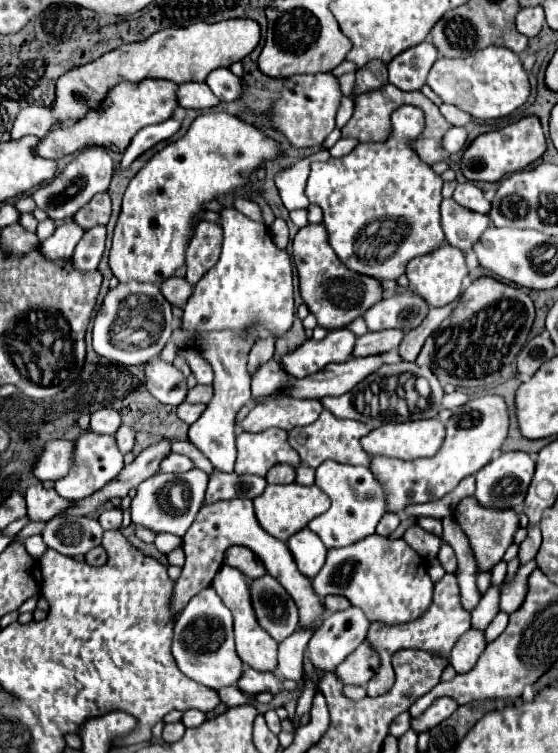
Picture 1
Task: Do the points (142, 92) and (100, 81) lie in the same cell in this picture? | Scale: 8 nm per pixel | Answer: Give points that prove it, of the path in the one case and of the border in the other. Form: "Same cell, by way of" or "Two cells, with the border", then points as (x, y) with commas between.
Two cells, with the border (83, 117), (87, 111), (99, 108), (106, 94), (120, 84), (120, 82), (138, 83), (142, 80), (152, 79), (169, 80), (169, 83), (177, 85)

